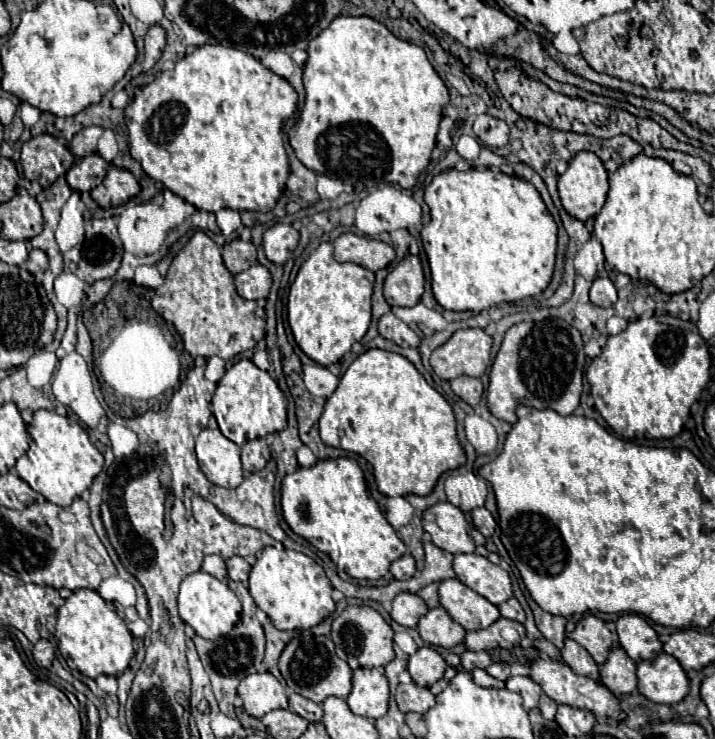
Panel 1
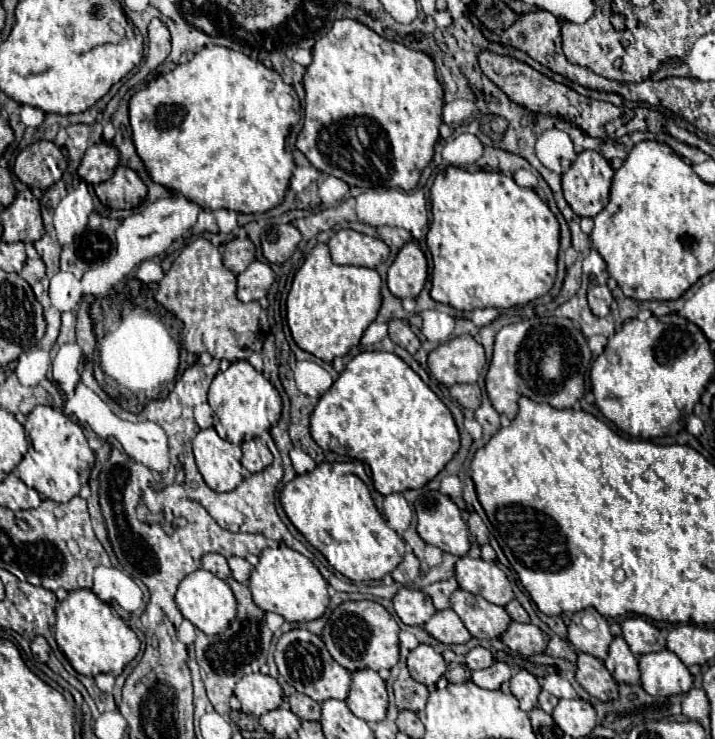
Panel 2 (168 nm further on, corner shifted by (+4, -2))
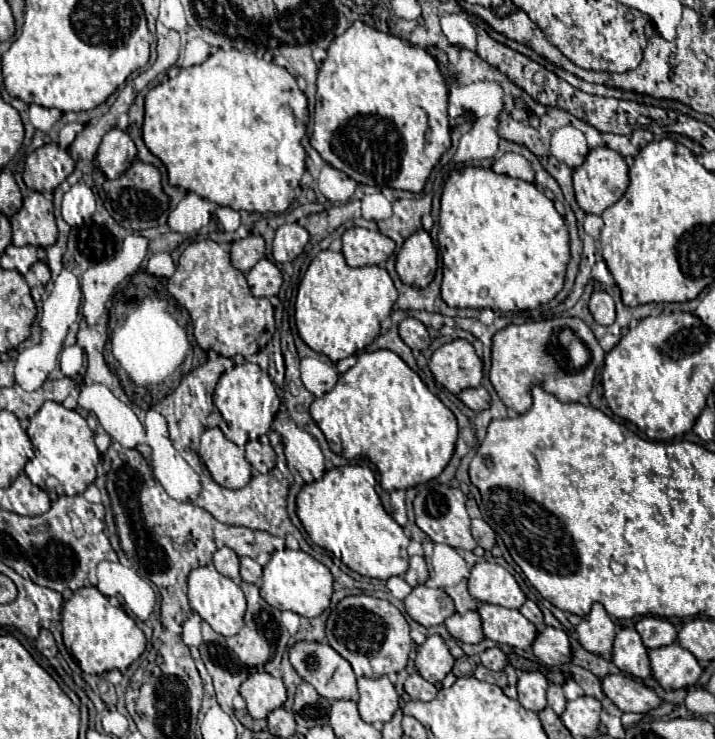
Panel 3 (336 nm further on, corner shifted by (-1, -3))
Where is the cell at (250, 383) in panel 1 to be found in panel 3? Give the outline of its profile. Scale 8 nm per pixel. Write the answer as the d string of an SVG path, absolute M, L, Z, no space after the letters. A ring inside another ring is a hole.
M243 362L239 366L235 366L231 372L225 372L221 376L221 380L217 382L213 402L225 421L225 423L220 423L220 429L237 446L245 446L247 440L255 440L255 438L267 434L279 412L279 406L281 406L281 400L275 392L275 386L271 382L269 374L263 372L253 362Z

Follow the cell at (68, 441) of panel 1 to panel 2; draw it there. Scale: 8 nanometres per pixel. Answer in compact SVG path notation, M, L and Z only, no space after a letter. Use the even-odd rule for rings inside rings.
M38 405L28 415L24 429L30 439L30 446L17 466L19 478L40 495L46 495L56 503L68 503L78 495L80 487L88 483L90 471L94 467L94 451L88 447L82 427L62 411L56 411L48 405Z

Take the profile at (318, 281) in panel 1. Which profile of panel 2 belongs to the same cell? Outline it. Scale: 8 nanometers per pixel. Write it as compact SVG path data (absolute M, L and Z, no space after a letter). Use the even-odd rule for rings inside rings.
M316 245L294 275L286 301L288 327L296 345L326 363L332 363L334 357L346 355L360 343L362 333L378 315L382 305L380 285L380 275L374 269L336 265L330 259L328 245Z

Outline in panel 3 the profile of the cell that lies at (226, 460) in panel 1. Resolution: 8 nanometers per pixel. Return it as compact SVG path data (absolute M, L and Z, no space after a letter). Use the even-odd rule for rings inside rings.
M207 428L203 432L199 456L211 478L223 488L237 490L251 480L251 464L245 460L245 450L227 440L219 428Z

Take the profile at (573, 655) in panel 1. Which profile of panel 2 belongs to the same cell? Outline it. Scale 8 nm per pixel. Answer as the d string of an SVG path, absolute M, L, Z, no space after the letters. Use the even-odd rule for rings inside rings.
M586 653L578 655L576 679L592 697L600 701L612 701L618 697L616 679L610 675L604 663L592 655L586 655Z

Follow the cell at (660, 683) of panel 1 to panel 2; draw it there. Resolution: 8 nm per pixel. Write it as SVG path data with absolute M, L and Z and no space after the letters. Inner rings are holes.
M668 649L640 655L640 673L644 691L656 697L680 695L692 689L692 675L688 667Z

